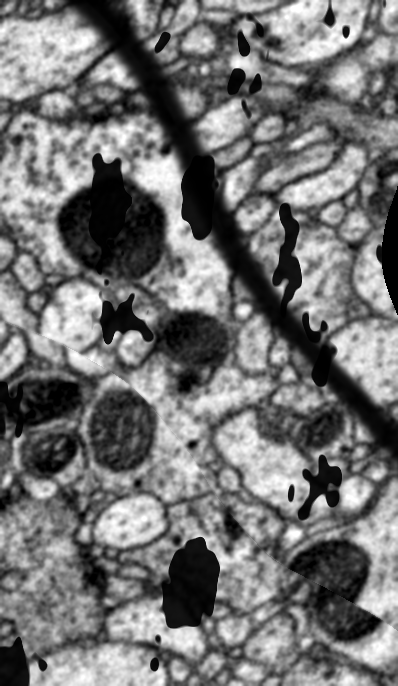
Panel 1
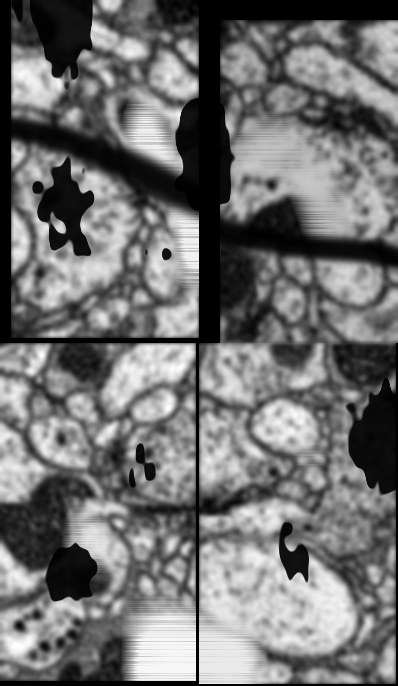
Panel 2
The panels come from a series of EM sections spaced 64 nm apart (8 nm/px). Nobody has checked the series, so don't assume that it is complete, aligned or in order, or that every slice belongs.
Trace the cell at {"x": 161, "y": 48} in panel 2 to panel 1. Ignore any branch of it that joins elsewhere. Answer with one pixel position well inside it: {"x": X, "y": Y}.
{"x": 220, "y": 127}

